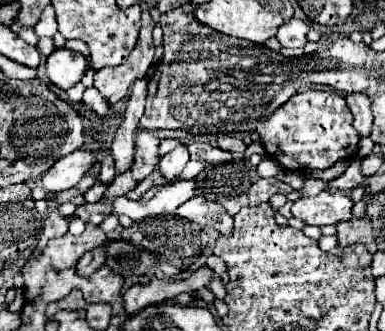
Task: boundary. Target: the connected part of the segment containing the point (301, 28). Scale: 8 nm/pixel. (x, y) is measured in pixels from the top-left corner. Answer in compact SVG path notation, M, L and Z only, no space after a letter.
M292 18L290 22L286 22L278 28L276 38L284 48L304 48L306 34L308 34L308 26L302 20Z

